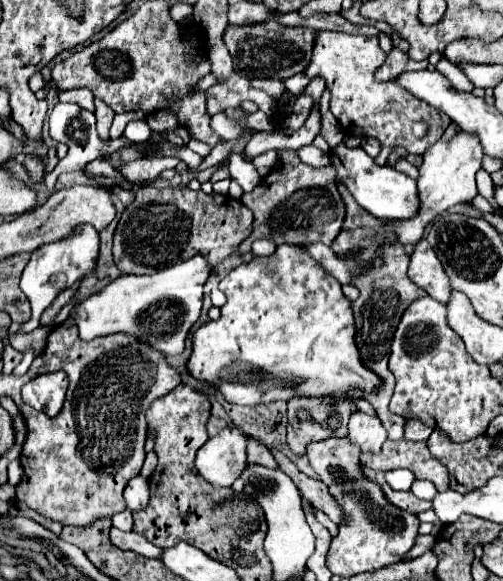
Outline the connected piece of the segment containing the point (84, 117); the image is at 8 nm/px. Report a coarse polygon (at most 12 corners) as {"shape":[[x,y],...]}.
{"shape":[[76,103],[50,111],[52,139],[68,155],[44,175],[48,193],[60,173],[82,171],[108,157],[110,147],[96,133],[94,113]]}

